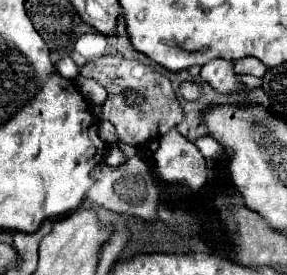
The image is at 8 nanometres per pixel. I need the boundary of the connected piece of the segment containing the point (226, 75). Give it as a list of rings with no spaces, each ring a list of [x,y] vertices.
[[[213,59],[203,65],[201,79],[217,87],[221,93],[231,93],[241,89],[241,83],[235,79],[235,69],[229,59]]]

